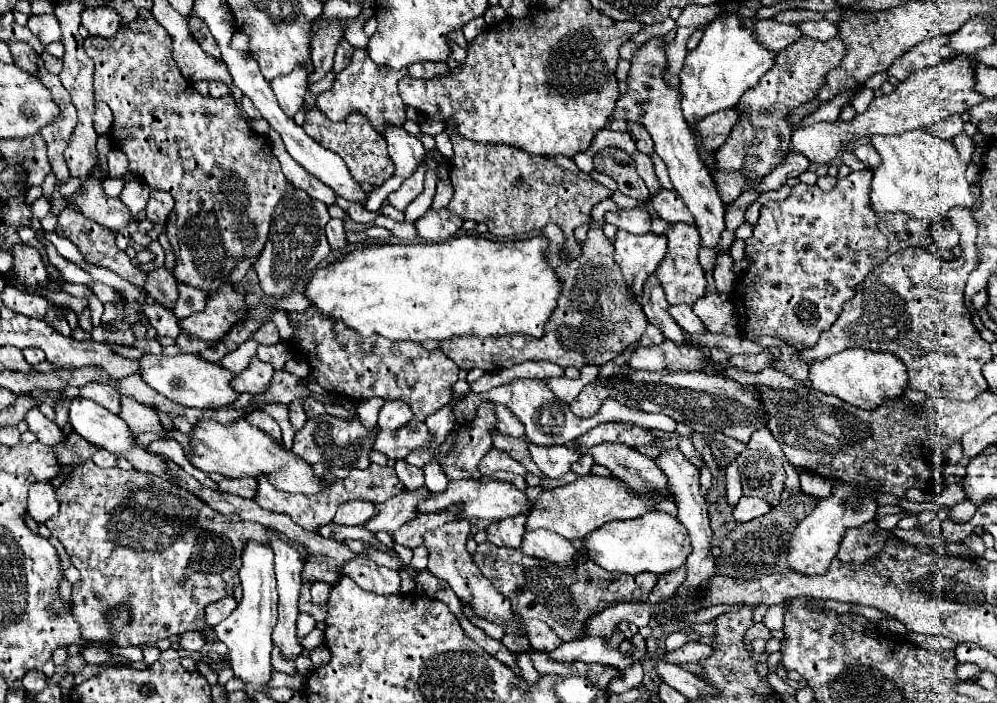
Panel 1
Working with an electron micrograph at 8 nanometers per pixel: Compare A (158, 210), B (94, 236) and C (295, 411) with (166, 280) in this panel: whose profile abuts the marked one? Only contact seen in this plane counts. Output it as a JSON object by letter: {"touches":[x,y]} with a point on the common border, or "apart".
{"A":"apart","B":{"touches":[144,281]},"C":"apart"}

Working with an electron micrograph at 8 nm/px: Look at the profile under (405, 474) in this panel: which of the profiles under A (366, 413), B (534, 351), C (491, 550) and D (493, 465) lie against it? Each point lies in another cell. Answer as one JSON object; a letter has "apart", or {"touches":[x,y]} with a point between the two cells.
{"A":"apart","B":"apart","C":"apart","D":"apart"}

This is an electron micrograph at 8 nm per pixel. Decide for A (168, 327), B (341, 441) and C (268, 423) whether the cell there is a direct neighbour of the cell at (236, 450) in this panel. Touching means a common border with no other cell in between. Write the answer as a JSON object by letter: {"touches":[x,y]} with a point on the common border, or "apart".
{"A":"apart","B":{"touches":[301,456]},"C":{"touches":[262,430]}}

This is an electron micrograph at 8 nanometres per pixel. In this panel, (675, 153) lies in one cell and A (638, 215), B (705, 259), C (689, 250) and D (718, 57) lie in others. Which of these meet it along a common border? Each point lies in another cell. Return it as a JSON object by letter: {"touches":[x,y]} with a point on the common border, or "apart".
{"A":"apart","B":{"touches":[707,247]},"C":{"touches":[698,233]},"D":{"touches":[682,112]}}

